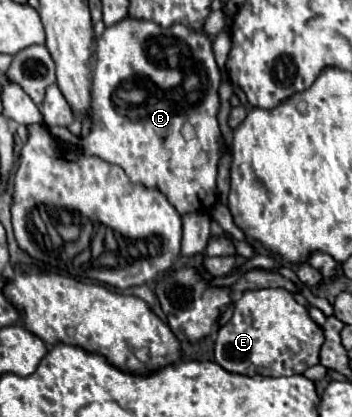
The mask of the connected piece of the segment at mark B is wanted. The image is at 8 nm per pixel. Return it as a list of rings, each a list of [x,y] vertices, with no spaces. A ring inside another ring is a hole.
[[[124,18],[106,28],[96,42],[92,82],[94,118],[90,134],[80,140],[82,154],[116,164],[132,182],[160,190],[180,214],[204,208],[210,212],[218,202],[216,172],[222,158],[222,134],[218,126],[220,82],[222,76],[214,60],[212,40],[206,34],[194,34],[194,30],[178,24],[162,28],[156,22]],[[186,126],[192,128],[190,138],[184,134]]]

